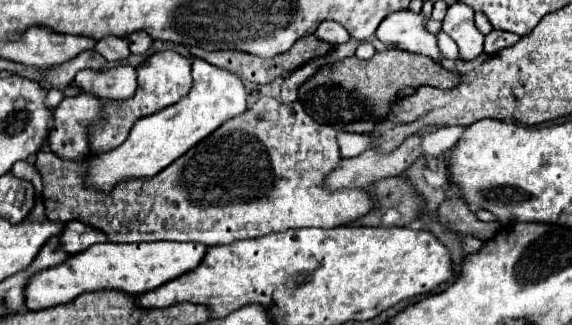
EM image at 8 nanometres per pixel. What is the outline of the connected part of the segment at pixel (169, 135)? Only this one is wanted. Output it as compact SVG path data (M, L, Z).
M194 58L192 78L194 82L188 96L184 96L180 102L156 114L140 118L132 126L122 146L90 158L90 170L88 170L88 182L86 182L88 186L100 188L100 190L112 190L112 186L120 180L154 176L160 170L164 170L168 164L172 164L176 158L180 158L188 148L196 146L200 140L212 134L226 120L246 112L244 84L234 72L218 68L206 60Z

